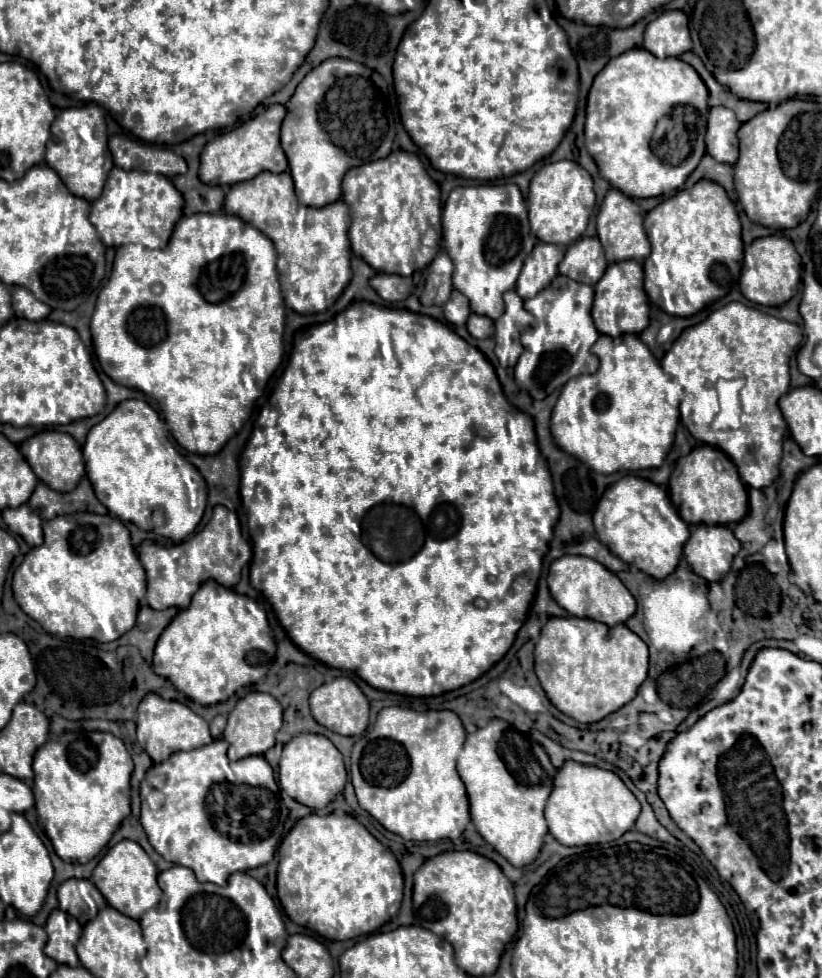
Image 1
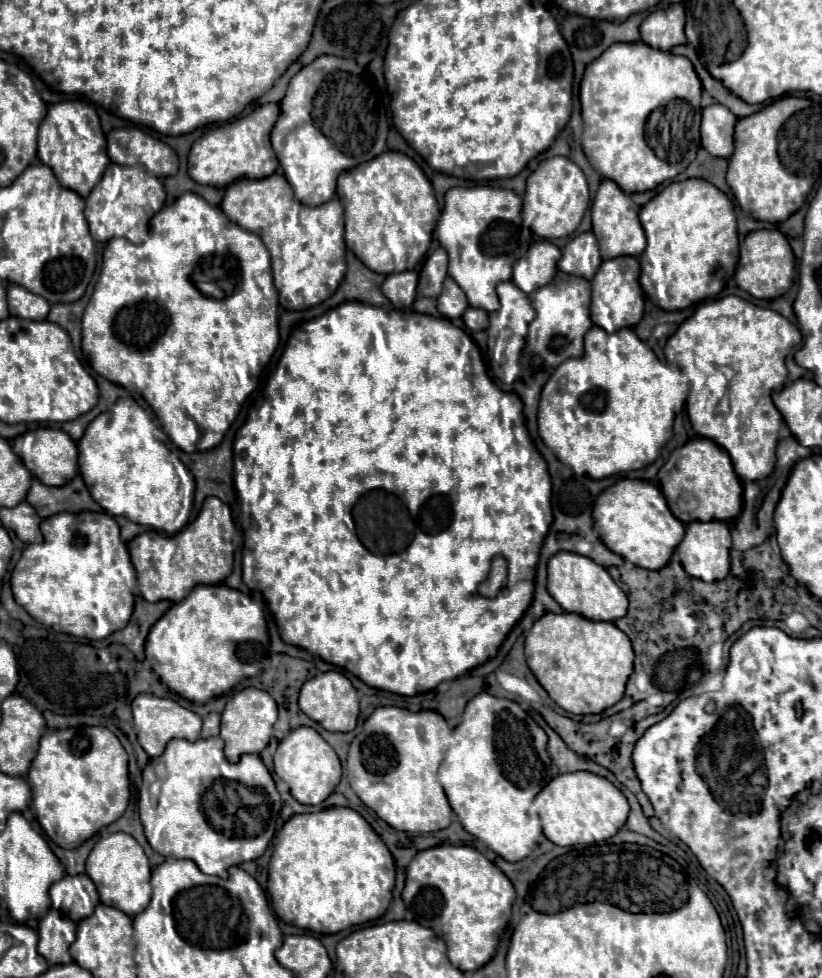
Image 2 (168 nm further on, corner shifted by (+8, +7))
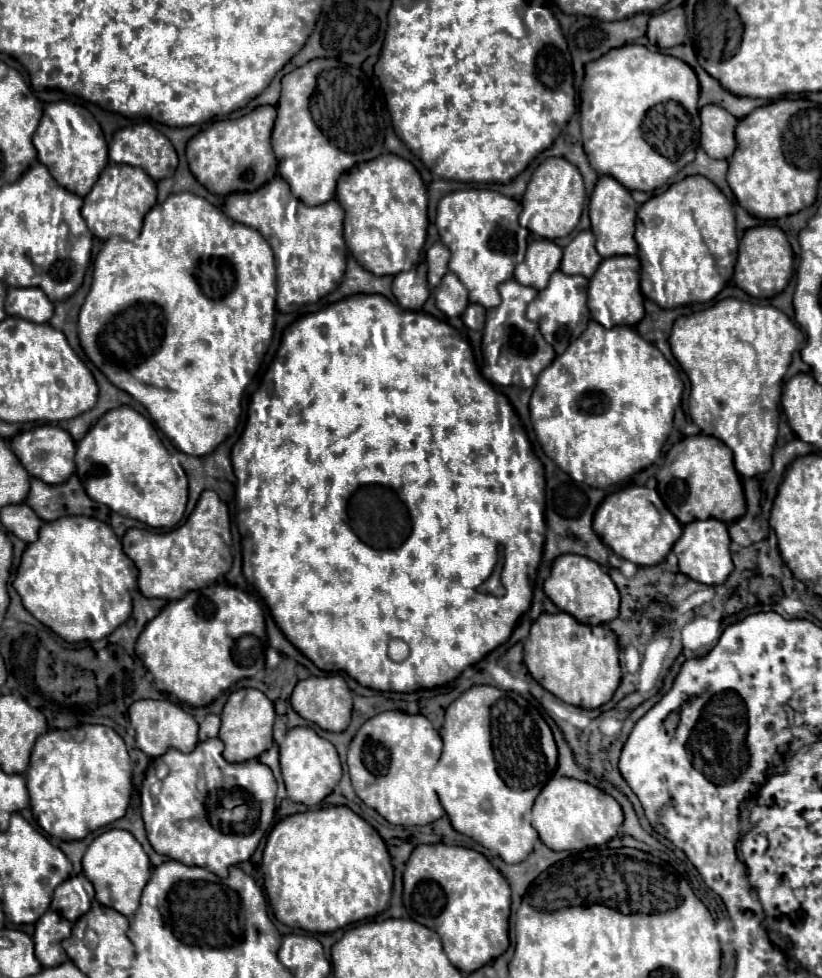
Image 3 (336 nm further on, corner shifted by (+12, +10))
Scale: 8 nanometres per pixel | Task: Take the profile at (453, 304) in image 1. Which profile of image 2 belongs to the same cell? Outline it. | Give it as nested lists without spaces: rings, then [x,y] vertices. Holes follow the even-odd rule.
[[[449,276],[449,278],[445,280],[445,284],[443,284],[443,292],[441,292],[439,298],[437,298],[437,310],[439,310],[445,318],[453,320],[453,318],[463,316],[463,312],[467,310],[467,306],[469,306],[469,302],[467,302],[465,292],[463,292],[463,290],[459,288],[459,284]]]

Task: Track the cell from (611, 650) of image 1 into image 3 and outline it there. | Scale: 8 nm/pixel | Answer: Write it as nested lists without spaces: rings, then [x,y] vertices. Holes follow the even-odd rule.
[[[541,613],[531,625],[531,633],[523,645],[525,665],[533,679],[557,699],[581,707],[597,709],[611,701],[621,681],[617,635],[609,625],[581,625],[569,613]]]

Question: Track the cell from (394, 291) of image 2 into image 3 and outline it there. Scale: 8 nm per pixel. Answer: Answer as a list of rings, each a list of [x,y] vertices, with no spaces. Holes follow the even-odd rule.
[[[423,263],[423,269],[421,267],[413,267],[409,271],[403,271],[403,273],[395,275],[391,291],[393,291],[397,303],[403,309],[419,311],[421,303],[425,303],[425,299],[429,297],[427,265]]]

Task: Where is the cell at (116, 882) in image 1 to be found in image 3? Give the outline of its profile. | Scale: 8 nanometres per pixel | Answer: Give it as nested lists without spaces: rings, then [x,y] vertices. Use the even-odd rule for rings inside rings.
[[[109,829],[101,833],[89,847],[83,857],[83,873],[95,887],[95,897],[101,905],[111,907],[125,917],[131,917],[137,911],[141,891],[149,881],[151,863],[139,841],[125,829]]]

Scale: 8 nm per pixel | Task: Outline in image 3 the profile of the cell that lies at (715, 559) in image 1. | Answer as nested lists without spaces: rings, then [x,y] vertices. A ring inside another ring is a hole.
[[[705,519],[705,521],[691,521],[683,527],[683,535],[673,545],[673,551],[679,559],[679,571],[699,583],[705,585],[719,585],[727,579],[727,575],[733,571],[731,553],[729,553],[729,533],[723,521],[717,519]]]

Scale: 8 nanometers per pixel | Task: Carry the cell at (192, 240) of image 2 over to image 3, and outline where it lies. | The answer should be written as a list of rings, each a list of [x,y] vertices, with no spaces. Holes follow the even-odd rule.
[[[189,191],[173,193],[167,197],[165,203],[155,205],[143,221],[143,231],[135,241],[125,241],[121,237],[109,237],[103,243],[103,249],[99,251],[95,265],[93,265],[93,283],[91,291],[81,307],[78,316],[78,336],[85,355],[95,363],[95,367],[107,375],[107,379],[133,395],[147,411],[149,418],[161,429],[173,447],[187,455],[207,455],[211,453],[223,439],[227,439],[235,427],[237,419],[241,415],[241,395],[245,387],[249,385],[251,377],[255,375],[261,357],[265,355],[271,337],[273,337],[273,323],[275,323],[276,310],[276,269],[273,265],[273,251],[269,243],[263,239],[257,229],[251,229],[243,223],[237,223],[229,219],[223,211],[213,207],[207,199],[193,195]]]

